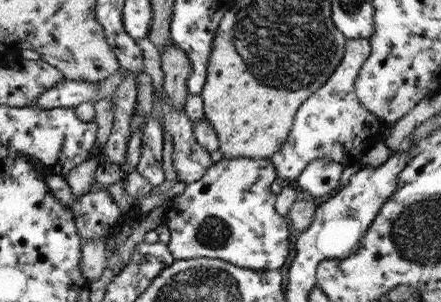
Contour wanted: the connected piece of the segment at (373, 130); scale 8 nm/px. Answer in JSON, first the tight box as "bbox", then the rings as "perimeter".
{"bbox":[269,40,388,183],"perimeter":[[[345,40],[340,63],[315,93],[300,105],[293,117],[286,141],[269,157],[277,177],[294,183],[304,167],[315,159],[324,159],[328,163],[346,167],[351,161],[358,161],[372,145],[381,141],[382,128],[387,127],[388,123],[364,111],[354,93],[358,70],[369,53],[368,40]]]}

